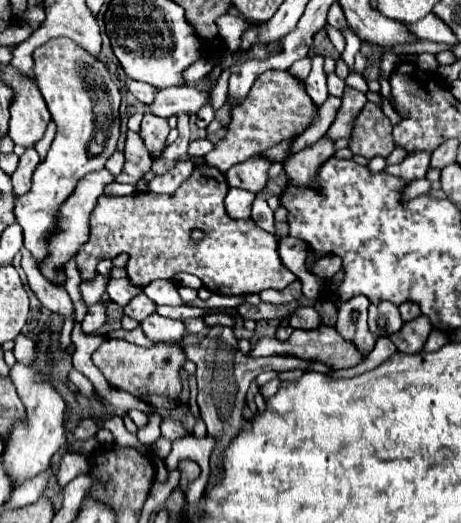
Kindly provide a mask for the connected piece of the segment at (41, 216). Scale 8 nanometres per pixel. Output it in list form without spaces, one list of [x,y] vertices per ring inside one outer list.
[[[69,38],[49,40],[33,52],[35,82],[57,122],[57,136],[33,174],[33,186],[17,198],[17,224],[23,228],[25,248],[37,266],[49,258],[49,238],[57,228],[57,214],[63,202],[73,194],[79,180],[91,172],[103,170],[119,140],[119,102],[121,92],[111,80],[105,64],[81,50]]]

